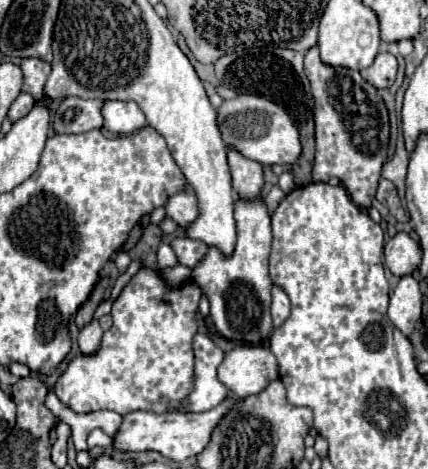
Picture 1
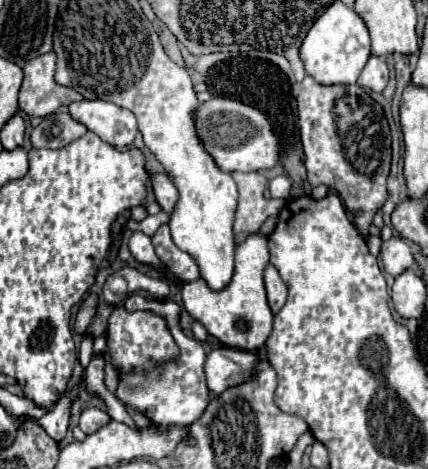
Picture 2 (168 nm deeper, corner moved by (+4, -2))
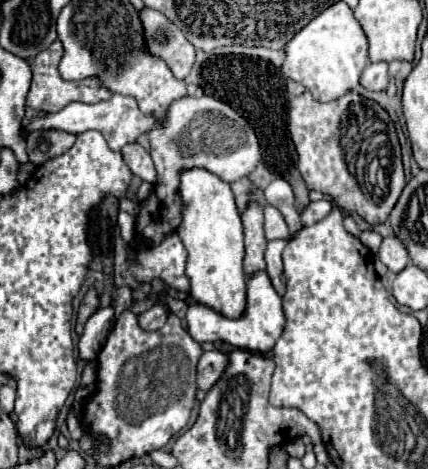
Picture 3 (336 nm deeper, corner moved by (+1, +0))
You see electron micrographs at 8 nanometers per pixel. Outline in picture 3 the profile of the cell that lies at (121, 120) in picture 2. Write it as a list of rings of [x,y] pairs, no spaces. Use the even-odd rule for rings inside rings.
[[[113,94],[109,100],[103,100],[103,102],[97,102],[97,104],[71,102],[63,110],[59,110],[55,114],[49,114],[45,118],[35,118],[27,126],[27,134],[33,132],[33,130],[41,130],[41,128],[43,130],[55,128],[55,130],[65,130],[65,132],[71,132],[71,134],[81,134],[81,132],[87,132],[87,130],[97,130],[97,132],[101,132],[105,136],[105,140],[107,140],[107,144],[109,144],[111,150],[121,150],[125,144],[131,144],[141,134],[149,132],[153,128],[153,118],[147,116],[147,114],[143,114],[137,108],[135,98]]]

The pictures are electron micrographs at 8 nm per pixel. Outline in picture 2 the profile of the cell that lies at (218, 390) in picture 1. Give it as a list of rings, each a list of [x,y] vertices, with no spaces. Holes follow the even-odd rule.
[[[130,294],[128,300],[124,302],[124,308],[128,312],[136,312],[136,310],[146,310],[152,312],[156,316],[160,316],[162,320],[166,320],[166,326],[170,330],[170,334],[174,336],[174,342],[178,344],[178,356],[166,362],[156,364],[154,368],[146,370],[146,372],[118,372],[118,388],[116,388],[116,398],[136,410],[138,414],[146,416],[152,424],[160,426],[160,428],[170,428],[170,426],[190,426],[192,422],[196,422],[200,418],[200,414],[204,414],[206,406],[208,406],[208,386],[204,382],[204,358],[206,352],[202,348],[202,344],[194,338],[188,338],[180,326],[178,326],[178,318],[180,318],[180,306],[176,302],[156,302],[156,300],[146,300],[140,294]]]

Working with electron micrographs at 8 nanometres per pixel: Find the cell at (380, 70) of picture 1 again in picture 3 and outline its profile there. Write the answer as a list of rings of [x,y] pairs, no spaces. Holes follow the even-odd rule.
[[[371,62],[361,74],[361,86],[367,90],[385,90],[389,84],[387,62]]]

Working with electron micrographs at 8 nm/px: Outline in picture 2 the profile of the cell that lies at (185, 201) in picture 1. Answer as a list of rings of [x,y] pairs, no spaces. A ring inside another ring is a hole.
[[[150,174],[150,182],[154,188],[154,196],[156,202],[162,206],[162,210],[166,214],[170,214],[176,206],[176,198],[178,198],[178,190],[172,184],[172,180],[166,174]]]

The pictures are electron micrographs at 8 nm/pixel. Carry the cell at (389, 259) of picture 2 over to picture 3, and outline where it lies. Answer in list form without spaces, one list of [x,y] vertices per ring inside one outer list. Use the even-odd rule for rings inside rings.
[[[389,236],[383,238],[381,248],[379,248],[379,258],[381,262],[393,270],[393,272],[401,272],[407,264],[409,264],[409,256],[407,256],[407,248],[403,246],[403,242],[397,236]]]

